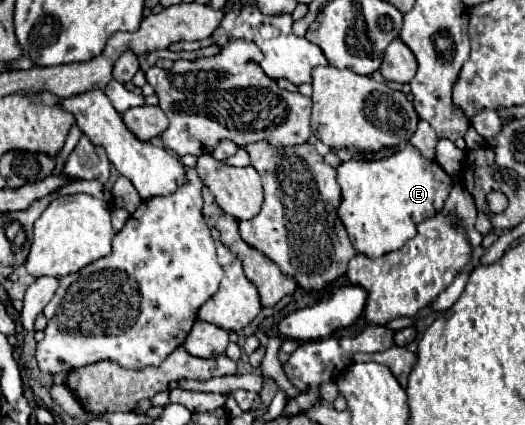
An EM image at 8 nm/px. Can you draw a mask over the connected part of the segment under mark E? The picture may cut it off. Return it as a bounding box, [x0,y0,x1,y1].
[337,145,451,257]

